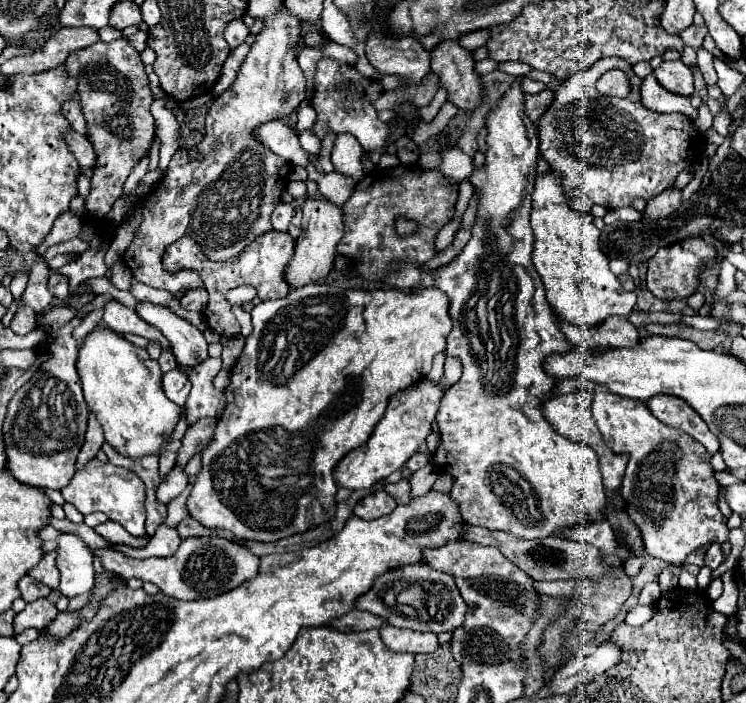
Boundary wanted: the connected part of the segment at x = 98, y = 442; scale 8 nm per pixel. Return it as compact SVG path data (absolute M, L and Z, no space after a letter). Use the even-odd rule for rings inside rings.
M90 412L90 416L88 416L88 430L86 430L86 442L84 442L82 450L80 450L76 468L82 468L86 462L96 458L96 454L102 448L104 442L106 440L102 438L102 426L98 426L98 420L94 420L94 412Z

